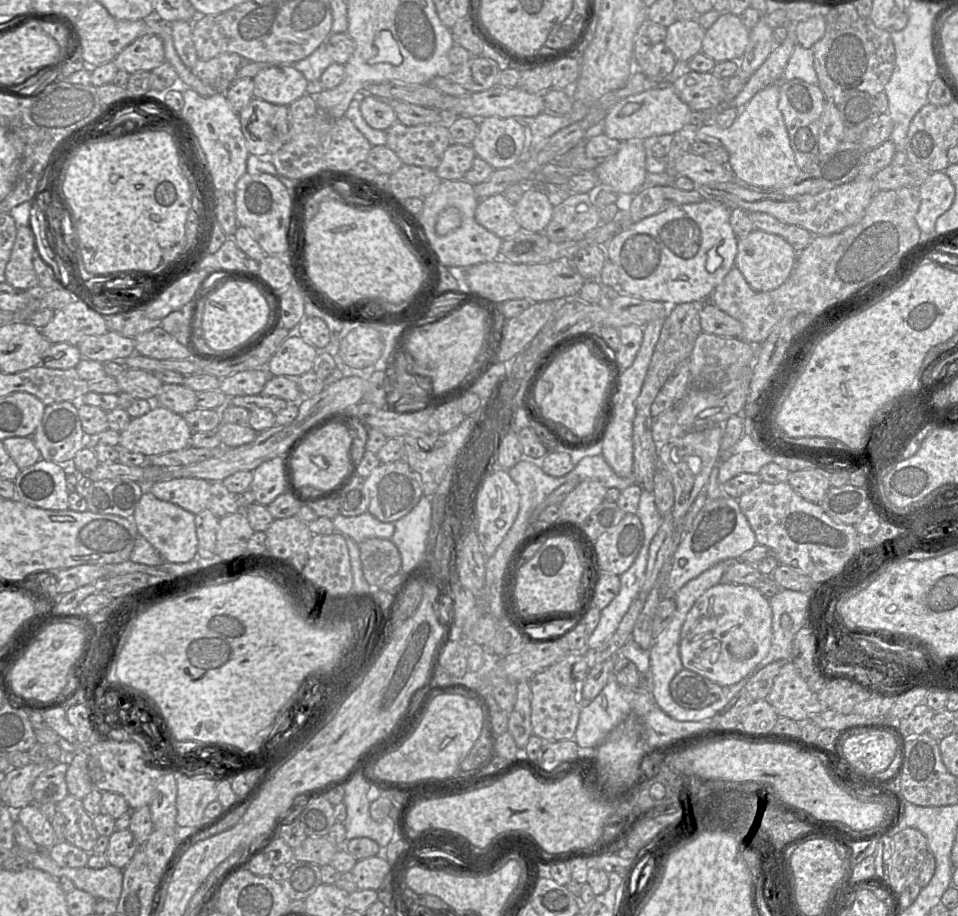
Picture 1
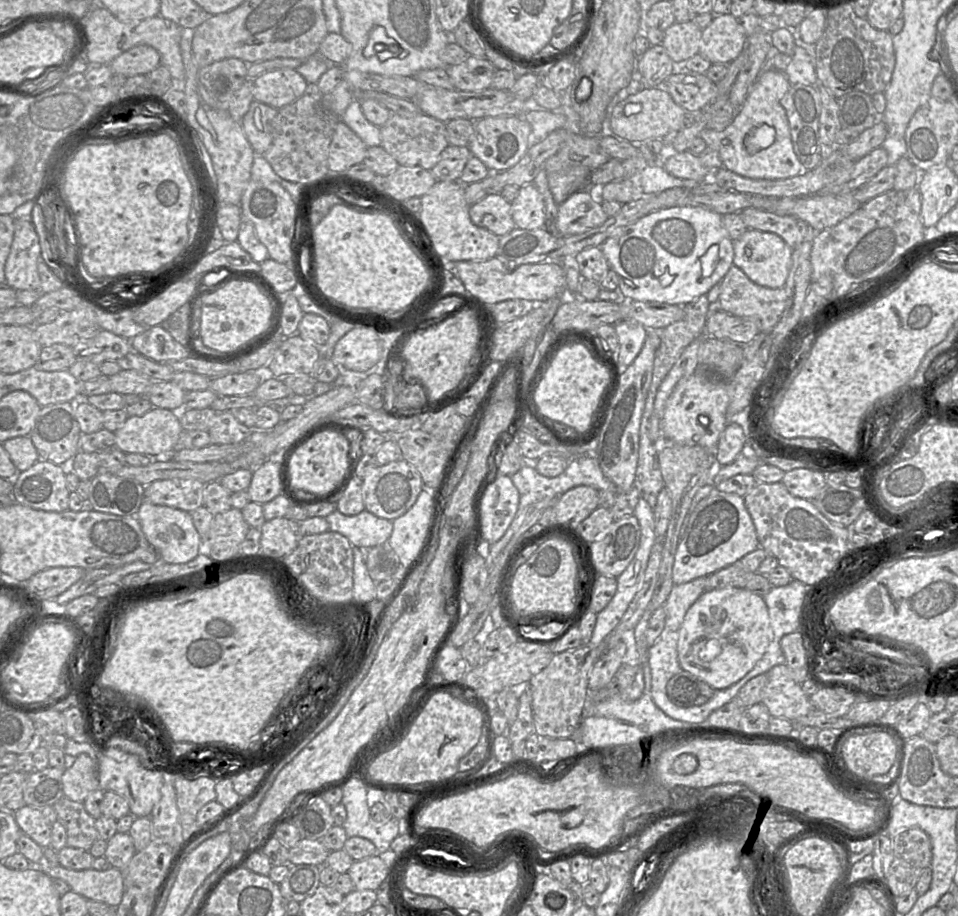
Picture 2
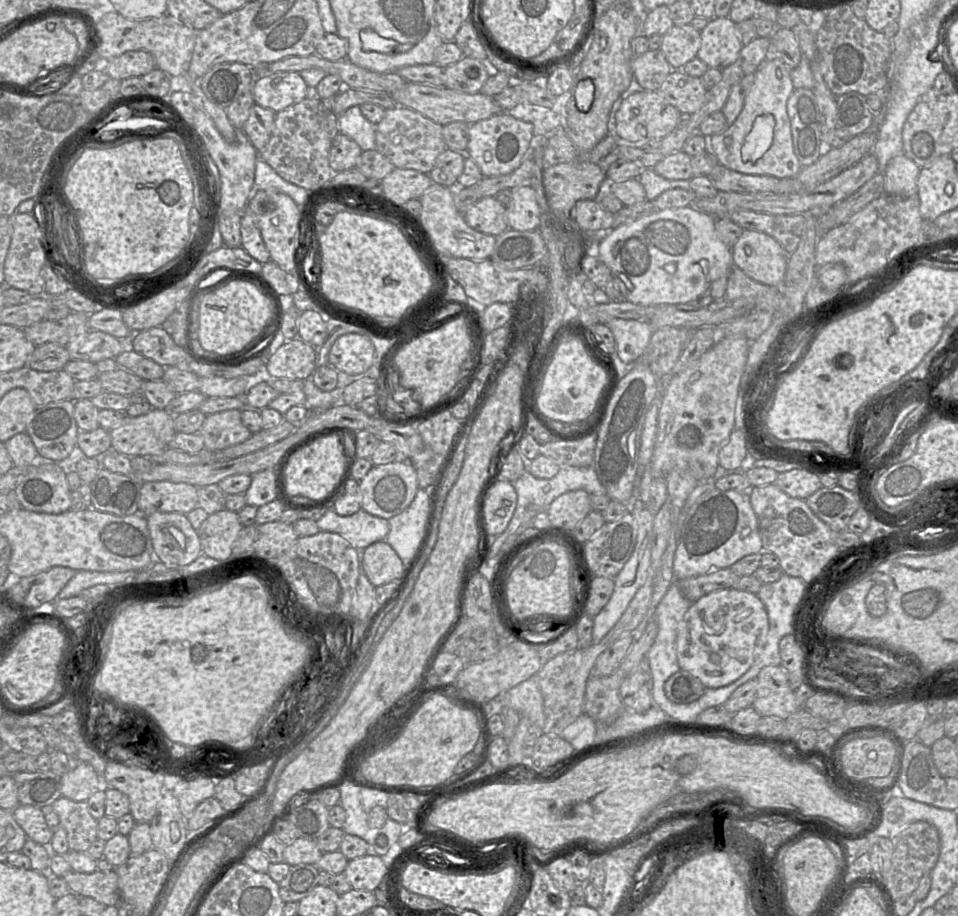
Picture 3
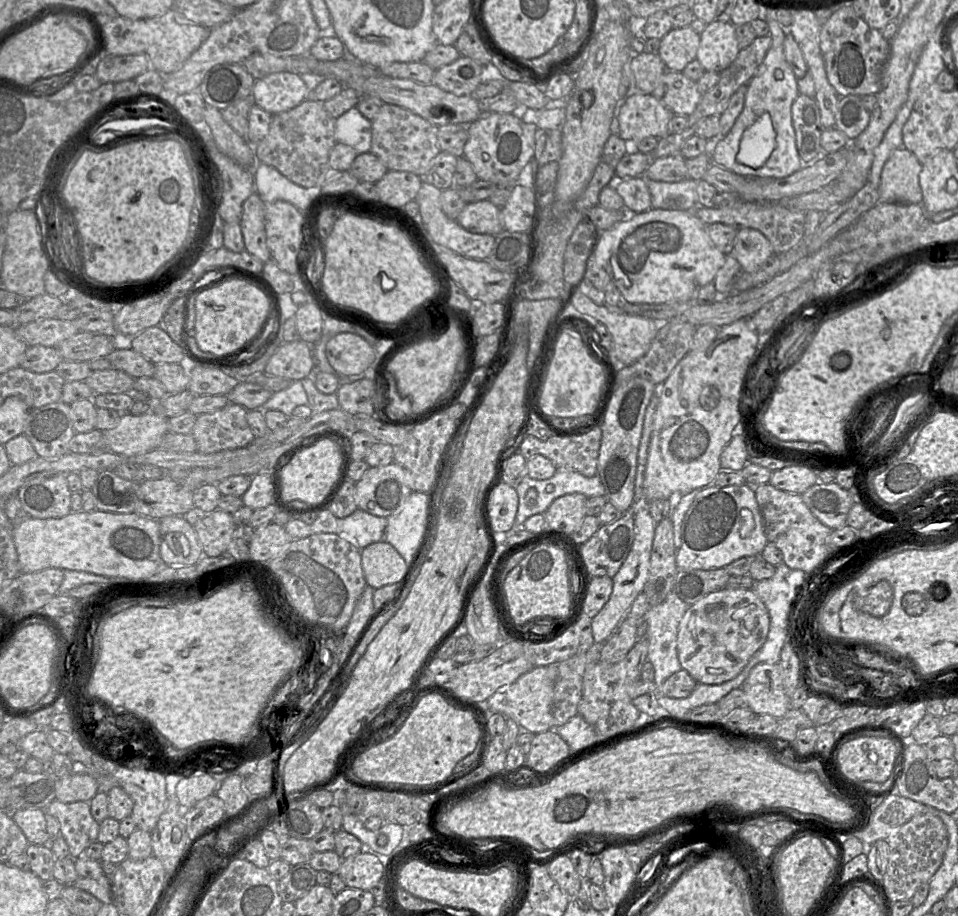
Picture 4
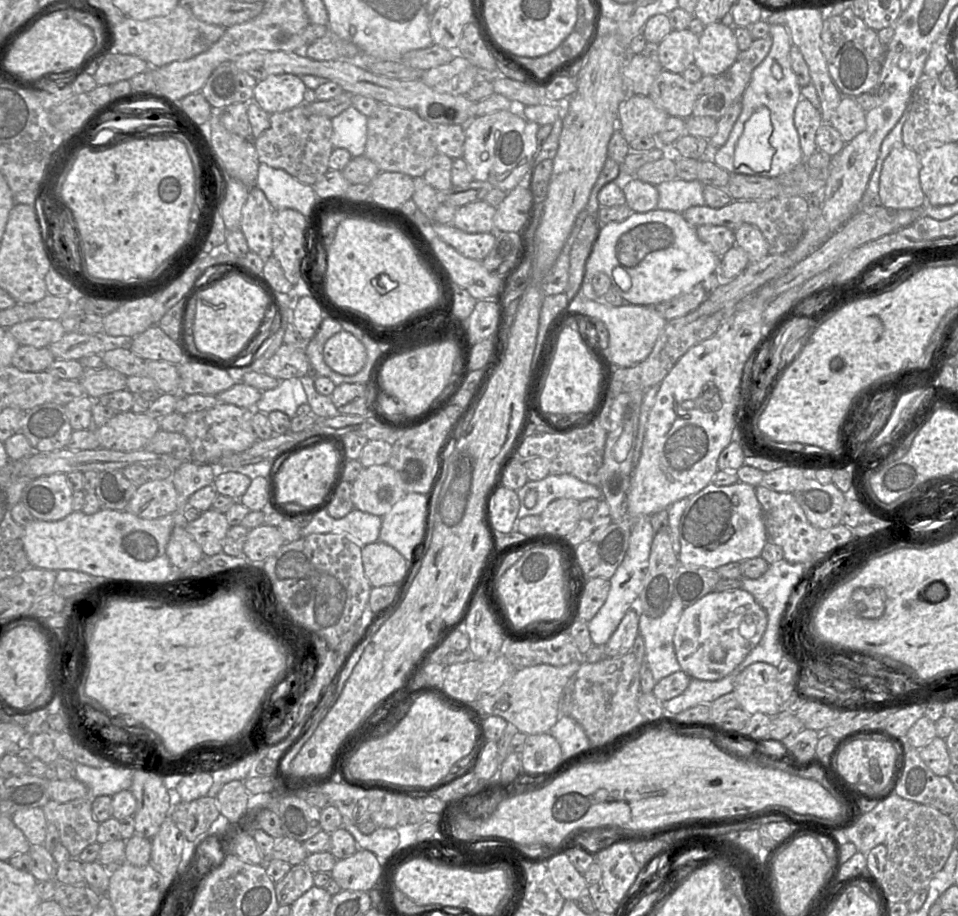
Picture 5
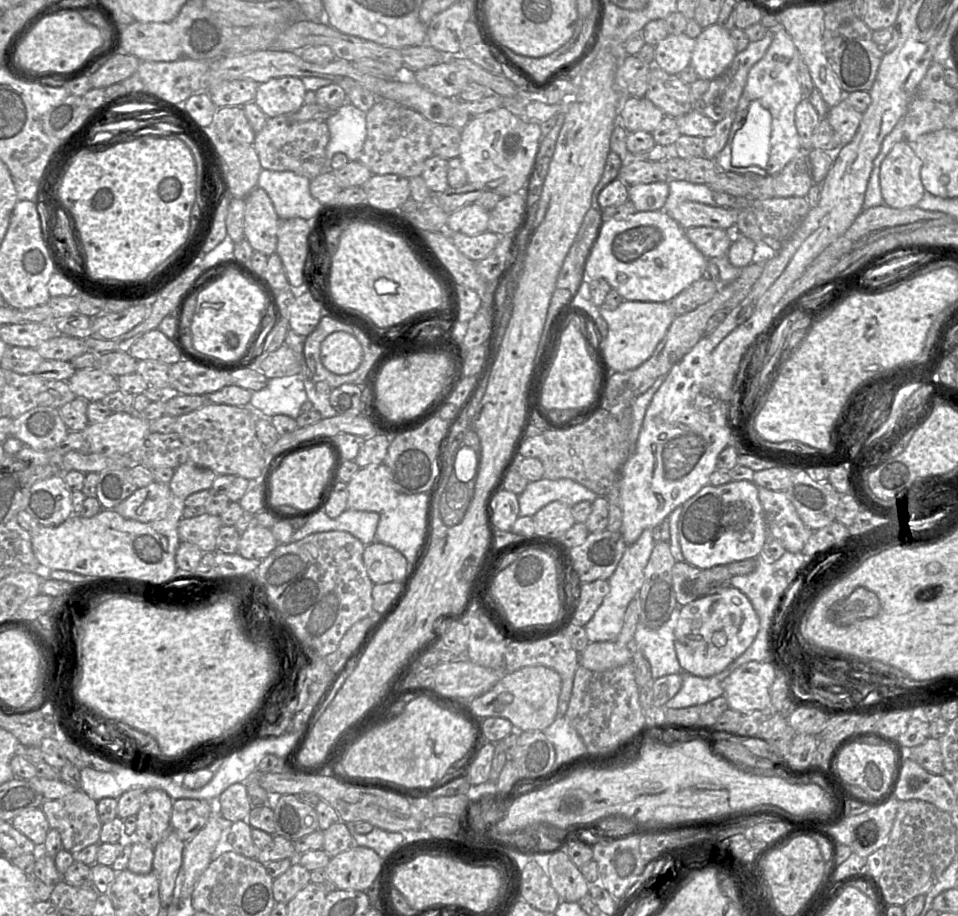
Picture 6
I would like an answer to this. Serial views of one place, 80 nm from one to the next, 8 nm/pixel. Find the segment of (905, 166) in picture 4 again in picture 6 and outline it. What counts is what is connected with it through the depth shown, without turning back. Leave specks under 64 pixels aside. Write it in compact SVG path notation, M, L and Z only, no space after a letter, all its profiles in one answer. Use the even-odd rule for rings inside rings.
M897 142L880 166L880 189L884 204L897 209L915 207L926 191L920 178L921 161L912 144Z

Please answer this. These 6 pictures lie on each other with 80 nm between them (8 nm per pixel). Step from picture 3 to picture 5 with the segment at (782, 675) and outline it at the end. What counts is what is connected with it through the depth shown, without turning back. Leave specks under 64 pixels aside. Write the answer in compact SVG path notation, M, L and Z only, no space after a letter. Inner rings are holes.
M756 662L745 668L734 682L732 691L738 706L749 715L761 712L775 717L780 712L777 692L777 667Z

